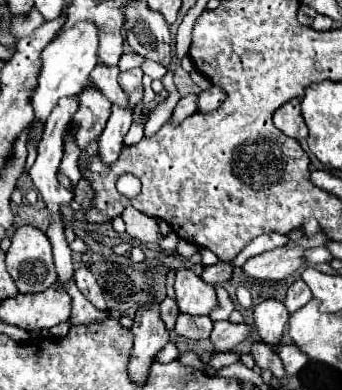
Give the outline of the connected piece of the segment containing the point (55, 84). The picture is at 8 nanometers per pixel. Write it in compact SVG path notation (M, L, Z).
M77 22L73 28L65 30L61 36L51 40L43 54L41 54L41 70L37 76L37 86L33 88L29 100L35 110L35 122L29 126L29 136L27 136L27 156L24 171L29 172L33 162L35 162L35 140L33 140L33 128L37 124L45 124L45 118L49 118L51 110L57 106L57 102L65 96L77 96L81 90L91 86L91 72L97 62L97 28L91 22Z

